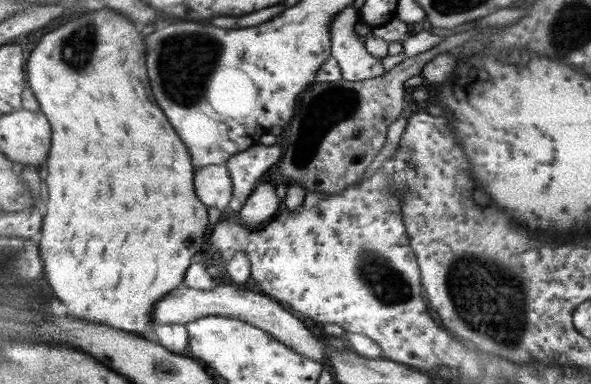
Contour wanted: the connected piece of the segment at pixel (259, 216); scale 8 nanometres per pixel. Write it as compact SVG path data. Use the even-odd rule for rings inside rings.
M267 181L258 182L239 214L244 226L256 228L269 222L282 208L275 185Z

